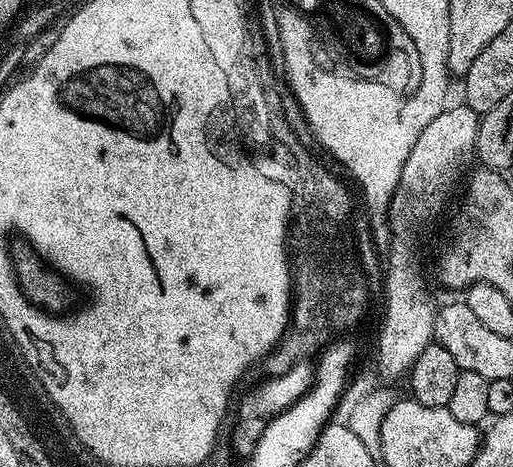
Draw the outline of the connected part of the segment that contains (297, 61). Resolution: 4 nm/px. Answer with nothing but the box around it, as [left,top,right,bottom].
[285,31,451,213]

